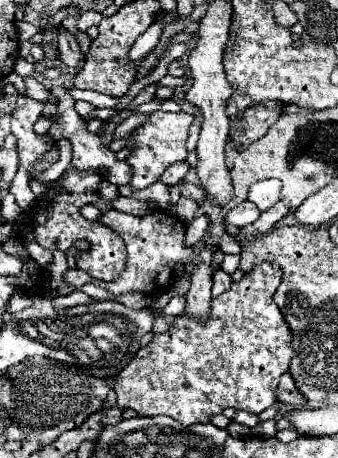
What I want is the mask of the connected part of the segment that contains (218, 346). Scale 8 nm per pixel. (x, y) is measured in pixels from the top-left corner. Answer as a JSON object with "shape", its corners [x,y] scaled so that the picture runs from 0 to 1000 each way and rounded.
{"shape":[[[760,579],[707,618],[689,618],[672,640],[630,653],[624,697],[607,710],[530,688],[500,723],[459,731],[447,749],[411,762],[388,793],[346,819],[346,889],[399,893],[429,910],[500,906],[541,928],[565,928],[583,919],[612,924],[624,906],[660,902],[660,893],[672,889],[719,893],[760,906],[778,893],[802,889],[820,876],[814,849],[825,841],[825,823],[855,806],[855,793],[867,784],[861,723],[825,670],[808,662],[808,640],[831,618],[831,600],[831,583],[820,579]]]}

